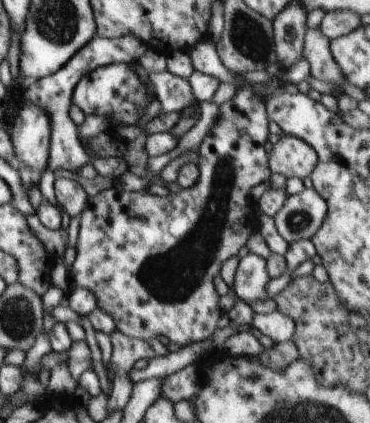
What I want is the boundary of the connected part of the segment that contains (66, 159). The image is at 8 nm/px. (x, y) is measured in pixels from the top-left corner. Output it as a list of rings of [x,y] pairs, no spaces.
[[[95,35],[93,39],[84,45],[73,57],[54,74],[42,77],[40,80],[31,81],[27,84],[24,97],[38,108],[45,110],[50,121],[50,148],[49,163],[46,171],[40,179],[38,185],[41,193],[45,195],[45,200],[56,205],[54,195],[54,182],[58,174],[67,174],[77,177],[77,170],[89,163],[91,159],[87,157],[86,151],[82,148],[82,141],[78,133],[80,127],[76,125],[69,116],[69,108],[72,104],[73,90],[83,76],[88,76],[95,69],[109,64],[123,62],[135,65],[142,55],[149,50],[143,40],[135,36],[123,36],[120,38],[100,38]]]

